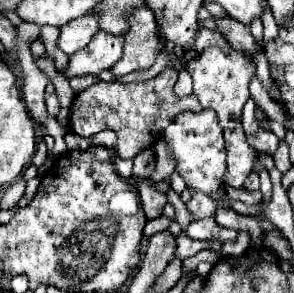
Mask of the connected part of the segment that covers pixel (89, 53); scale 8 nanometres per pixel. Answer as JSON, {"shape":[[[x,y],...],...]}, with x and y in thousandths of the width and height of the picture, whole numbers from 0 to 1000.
{"shape":[[[333,109],[299,143],[293,164],[279,164],[238,191],[231,225],[224,225],[224,239],[211,239],[211,253],[224,266],[252,266],[252,259],[333,253],[340,239],[367,239],[408,205],[415,157],[422,157],[415,123]]]}

